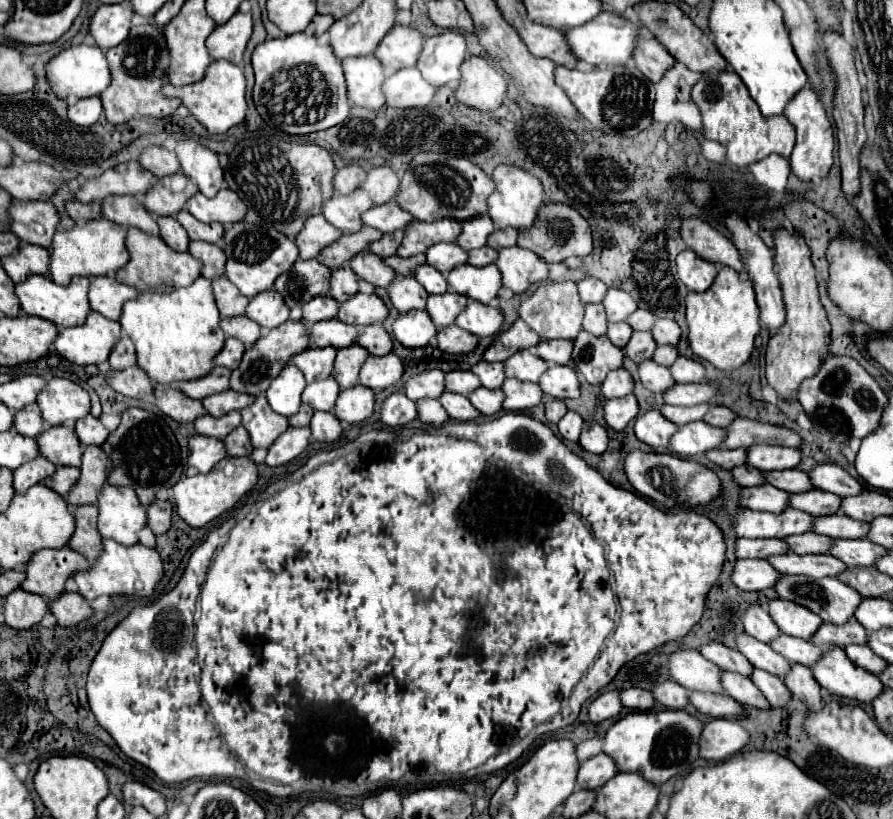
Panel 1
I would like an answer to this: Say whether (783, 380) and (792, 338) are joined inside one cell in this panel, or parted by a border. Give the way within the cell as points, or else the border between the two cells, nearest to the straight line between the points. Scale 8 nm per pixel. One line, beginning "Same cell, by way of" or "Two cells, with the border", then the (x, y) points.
Same cell, by way of (784, 359)

